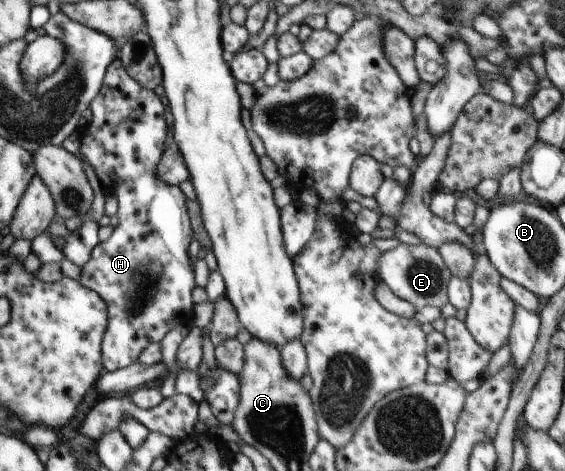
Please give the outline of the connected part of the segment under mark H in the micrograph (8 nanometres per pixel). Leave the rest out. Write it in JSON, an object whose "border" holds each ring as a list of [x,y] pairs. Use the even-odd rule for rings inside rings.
{"border":[[[119,57],[108,66],[106,70],[102,87],[99,94],[90,102],[89,117],[83,124],[81,144],[78,155],[83,161],[87,161],[98,175],[100,182],[100,191],[104,195],[115,195],[118,203],[117,216],[118,226],[113,229],[109,239],[103,242],[98,242],[98,245],[92,250],[90,259],[86,262],[82,269],[82,276],[79,282],[84,284],[84,287],[89,287],[96,291],[98,295],[106,302],[108,312],[108,323],[103,340],[101,343],[101,360],[104,364],[105,371],[113,372],[120,368],[128,367],[130,364],[139,361],[140,354],[154,342],[161,342],[168,331],[178,327],[178,325],[186,321],[186,317],[193,319],[194,306],[196,300],[192,298],[192,291],[197,287],[195,282],[194,265],[188,256],[188,247],[195,239],[194,232],[189,218],[188,208],[186,205],[187,197],[180,189],[180,186],[173,186],[164,183],[157,174],[157,167],[160,163],[162,154],[166,149],[164,141],[166,141],[166,119],[164,118],[164,105],[158,97],[158,94],[153,90],[144,89],[135,79],[132,79],[128,72],[124,69],[123,63]]]}

